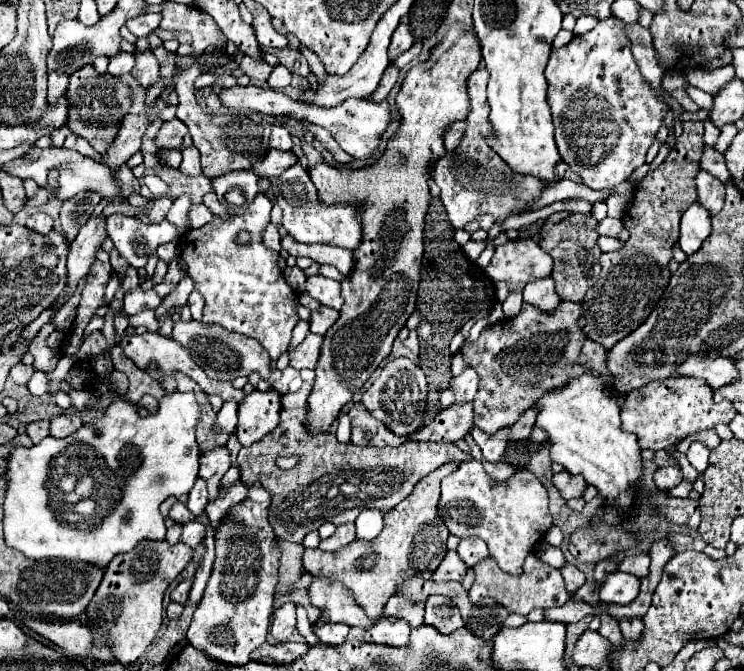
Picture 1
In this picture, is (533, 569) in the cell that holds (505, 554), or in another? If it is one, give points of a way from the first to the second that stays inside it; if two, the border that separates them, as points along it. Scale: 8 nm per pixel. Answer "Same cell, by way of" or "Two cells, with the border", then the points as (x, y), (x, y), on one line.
Two cells, with the border (489, 556), (492, 556), (493, 560), (497, 561), (498, 567), (502, 571), (516, 576), (522, 574), (526, 557), (534, 553)

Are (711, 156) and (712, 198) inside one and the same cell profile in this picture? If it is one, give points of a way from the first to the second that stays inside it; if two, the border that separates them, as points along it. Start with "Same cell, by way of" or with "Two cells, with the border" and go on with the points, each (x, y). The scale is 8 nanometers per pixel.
Two cells, with the border (701, 170), (708, 171), (708, 173), (711, 173), (725, 184)

